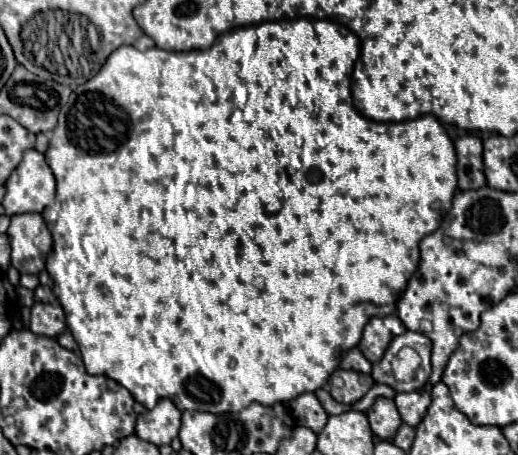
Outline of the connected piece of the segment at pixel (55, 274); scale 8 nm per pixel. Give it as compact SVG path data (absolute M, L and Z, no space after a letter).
M317 18L275 20L275 22L263 22L263 24L255 24L255 26L235 28L235 30L221 34L211 48L193 50L193 52L161 50L145 34L133 46L117 48L109 56L109 60L103 64L103 68L97 72L97 76L93 80L85 82L83 86L79 86L71 94L67 106L59 114L59 124L55 126L51 140L49 140L49 148L45 152L47 164L55 174L57 186L55 200L42 212L51 236L53 236L53 252L47 258L47 272L55 282L55 294L65 310L67 328L71 330L71 334L75 336L75 340L79 344L87 372L113 378L115 382L125 386L133 394L133 398L137 402L141 402L145 408L153 408L159 398L171 398L179 410L203 410L203 412L211 412L211 414L241 412L251 402L259 402L263 406L269 406L275 402L289 402L303 392L315 392L317 388L323 388L327 384L329 376L333 374L333 370L339 366L341 356L359 344L365 324L373 316L387 316L389 312L395 312L397 300L399 300L401 292L405 292L409 276L413 276L413 272L417 270L417 264L419 264L419 238L435 232L441 224L443 212L449 212L451 200L453 200L453 194L457 188L457 174L455 174L457 156L455 156L453 142L449 140L441 122L433 114L425 114L425 116L419 116L419 118L407 120L407 122L373 122L373 120L357 114L353 108L353 102L351 102L351 70L359 56L359 38L349 28L347 28L347 34L343 34L341 28L331 20L317 20Z

